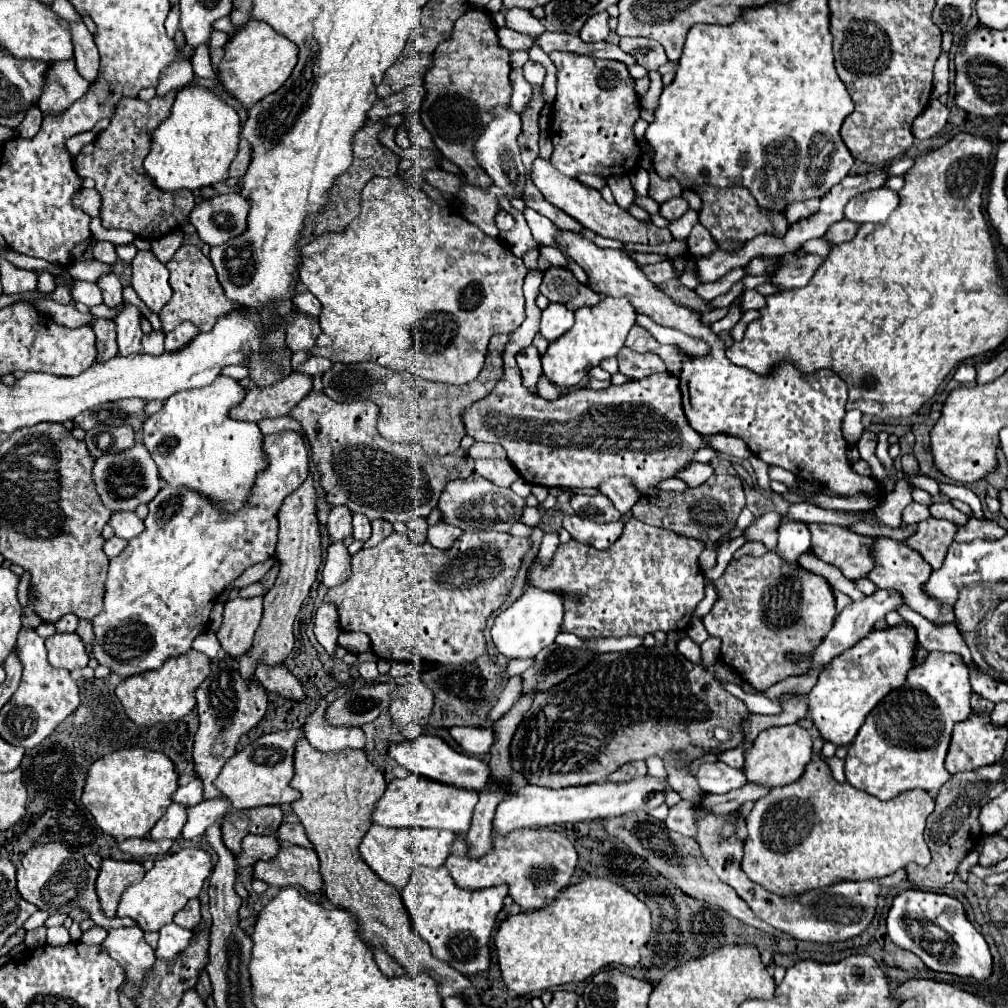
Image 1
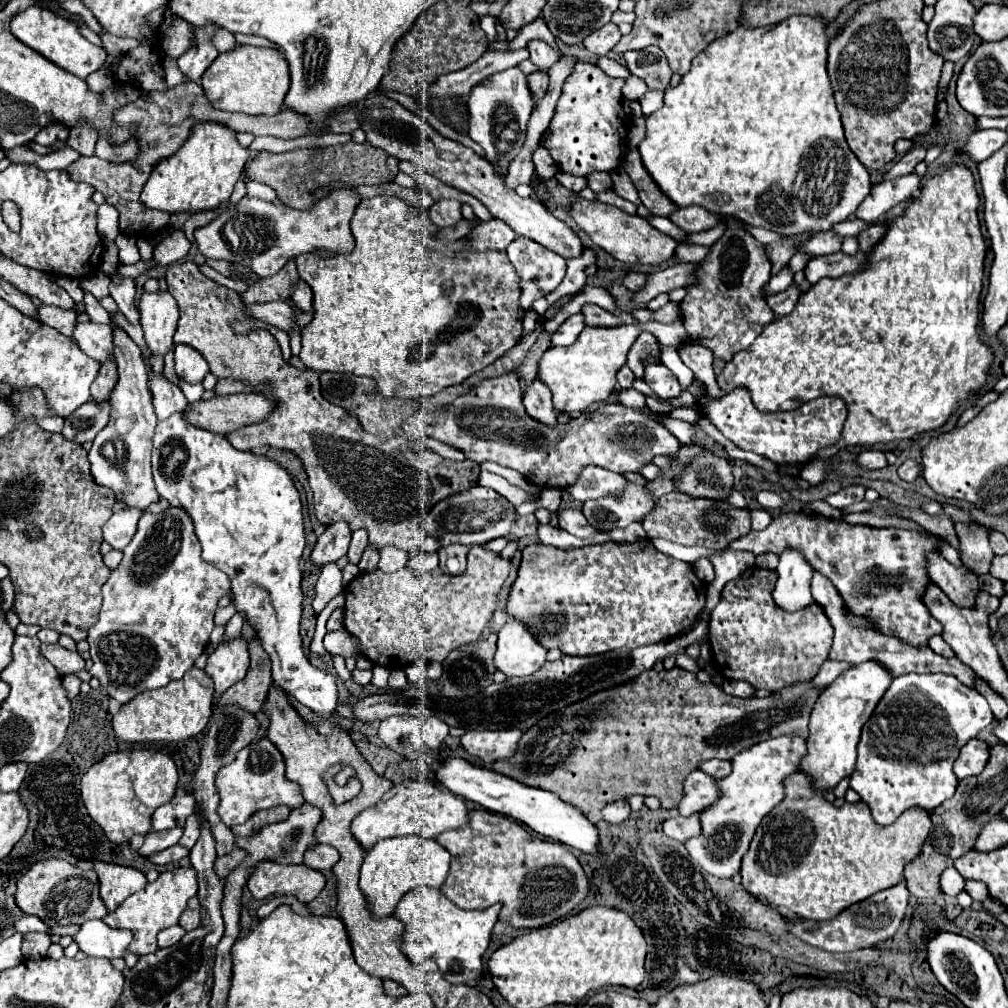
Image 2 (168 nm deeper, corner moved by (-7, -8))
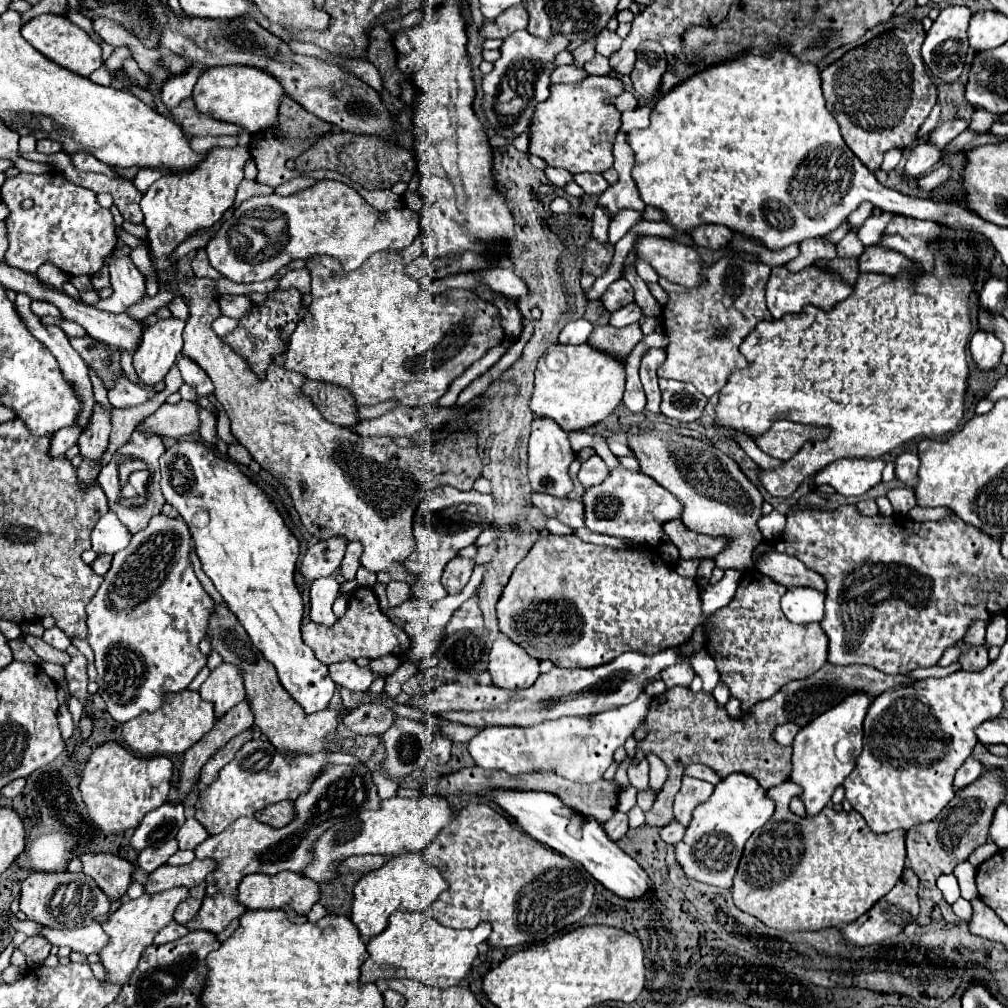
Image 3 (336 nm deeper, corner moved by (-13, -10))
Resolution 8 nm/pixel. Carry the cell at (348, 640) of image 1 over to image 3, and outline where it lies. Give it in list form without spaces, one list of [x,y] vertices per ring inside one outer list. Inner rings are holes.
[[[331,575],[321,577],[321,579],[311,583],[311,613],[309,613],[309,617],[315,623],[333,627],[337,617],[333,615],[331,605],[337,597],[337,591],[339,591],[339,583]]]

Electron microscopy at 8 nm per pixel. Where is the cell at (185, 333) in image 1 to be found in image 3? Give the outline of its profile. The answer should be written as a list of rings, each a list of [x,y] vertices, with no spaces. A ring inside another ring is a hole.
[[[181,357],[179,361],[177,361],[177,367],[179,367],[179,371],[181,371],[181,377],[183,377],[183,381],[189,385],[189,387],[193,387],[195,391],[197,391],[197,395],[209,395],[209,393],[213,393],[213,383],[211,383],[211,379],[205,375],[205,371],[193,361],[193,359],[189,359],[189,357]]]

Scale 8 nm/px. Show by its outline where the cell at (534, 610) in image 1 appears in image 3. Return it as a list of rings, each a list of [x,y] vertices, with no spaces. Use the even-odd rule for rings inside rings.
[[[501,633],[489,653],[489,673],[495,685],[505,689],[521,689],[537,681],[539,661]]]

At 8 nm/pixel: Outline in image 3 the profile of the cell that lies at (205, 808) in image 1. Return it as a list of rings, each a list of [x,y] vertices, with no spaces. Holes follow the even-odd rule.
[[[189,817],[185,821],[185,825],[179,829],[179,835],[177,835],[179,849],[195,849],[207,837],[209,837],[207,829],[201,823],[197,823],[195,817]]]

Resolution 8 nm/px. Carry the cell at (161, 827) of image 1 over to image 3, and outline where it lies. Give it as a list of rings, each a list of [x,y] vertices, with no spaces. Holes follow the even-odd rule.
[[[175,839],[169,841],[169,843],[165,843],[165,845],[161,845],[161,847],[147,847],[147,849],[143,849],[143,851],[139,853],[137,863],[139,863],[139,867],[141,867],[145,873],[153,873],[157,867],[165,865],[167,859],[169,859],[175,851],[177,851],[177,841],[175,841]]]

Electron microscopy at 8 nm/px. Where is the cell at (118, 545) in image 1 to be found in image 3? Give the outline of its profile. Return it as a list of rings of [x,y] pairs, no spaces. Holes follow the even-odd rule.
[[[99,555],[99,557],[91,563],[91,567],[95,569],[95,573],[105,575],[105,573],[109,571],[109,567],[111,567],[111,561],[113,561],[113,557],[111,557],[111,555]]]

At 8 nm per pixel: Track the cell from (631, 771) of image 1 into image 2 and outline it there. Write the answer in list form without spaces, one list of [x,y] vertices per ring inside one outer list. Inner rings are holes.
[[[619,799],[615,803],[609,803],[605,809],[603,809],[603,819],[611,825],[619,825],[623,823],[625,819],[629,819],[629,805],[627,805],[627,799]]]

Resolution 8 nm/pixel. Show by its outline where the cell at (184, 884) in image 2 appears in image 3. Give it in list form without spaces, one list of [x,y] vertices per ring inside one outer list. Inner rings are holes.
[[[173,887],[173,889],[161,891],[161,893],[153,893],[153,895],[145,893],[137,899],[125,899],[121,903],[121,907],[109,915],[109,919],[103,923],[103,929],[111,937],[111,947],[105,947],[105,951],[99,953],[103,967],[109,971],[109,977],[105,981],[123,985],[125,979],[129,979],[129,975],[137,967],[141,953],[149,945],[153,945],[153,937],[173,921],[173,913],[175,913],[177,905],[181,901],[185,901],[187,897],[189,897],[187,887]]]

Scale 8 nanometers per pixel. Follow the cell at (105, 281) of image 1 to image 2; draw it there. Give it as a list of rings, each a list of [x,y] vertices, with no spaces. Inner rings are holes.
[[[115,327],[113,331],[113,341],[115,341],[115,361],[117,361],[117,387],[109,399],[111,405],[111,417],[109,423],[97,433],[93,439],[93,447],[89,449],[89,461],[91,461],[91,475],[95,483],[109,487],[115,493],[115,501],[125,505],[127,509],[141,509],[145,511],[151,503],[159,501],[159,493],[155,491],[153,475],[151,475],[151,447],[153,447],[153,431],[157,425],[155,409],[151,405],[151,391],[147,387],[147,371],[145,363],[141,359],[139,347],[129,339],[125,331]],[[121,439],[125,443],[125,463],[123,467],[117,467],[109,463],[101,449],[107,441]]]

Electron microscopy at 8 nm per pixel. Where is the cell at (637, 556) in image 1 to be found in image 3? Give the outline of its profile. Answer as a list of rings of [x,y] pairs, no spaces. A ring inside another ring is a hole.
[[[549,535],[549,537],[541,537],[531,547],[527,557],[515,567],[515,571],[513,571],[505,591],[503,591],[503,597],[497,603],[497,617],[499,617],[499,629],[509,639],[513,639],[521,647],[525,647],[525,651],[529,651],[529,655],[533,655],[539,661],[549,659],[549,661],[553,661],[559,667],[597,667],[597,665],[613,661],[617,655],[625,653],[625,651],[657,653],[657,651],[661,651],[665,647],[675,647],[677,643],[685,643],[685,639],[689,639],[689,635],[693,633],[693,627],[701,619],[701,589],[699,589],[695,579],[677,575],[677,571],[671,569],[661,559],[657,549],[645,549],[645,547],[637,547],[637,545],[631,545],[631,547],[625,547],[625,549],[613,549],[613,547],[607,547],[607,545],[583,543],[575,535],[563,535],[563,537]]]

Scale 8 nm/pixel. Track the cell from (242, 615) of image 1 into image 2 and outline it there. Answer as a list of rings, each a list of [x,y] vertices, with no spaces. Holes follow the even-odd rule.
[[[243,637],[233,639],[221,647],[217,647],[205,665],[205,673],[215,683],[215,693],[221,695],[231,685],[239,683],[249,669],[249,651],[247,641]]]

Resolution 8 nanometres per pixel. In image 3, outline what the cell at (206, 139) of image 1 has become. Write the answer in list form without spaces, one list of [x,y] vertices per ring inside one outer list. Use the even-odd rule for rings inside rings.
[[[213,147],[203,155],[197,167],[163,175],[147,189],[141,199],[141,211],[145,215],[143,225],[149,229],[147,241],[159,281],[169,281],[173,277],[173,263],[167,255],[193,231],[217,223],[233,205],[237,185],[243,181],[243,169],[249,159],[251,155],[247,147]]]

